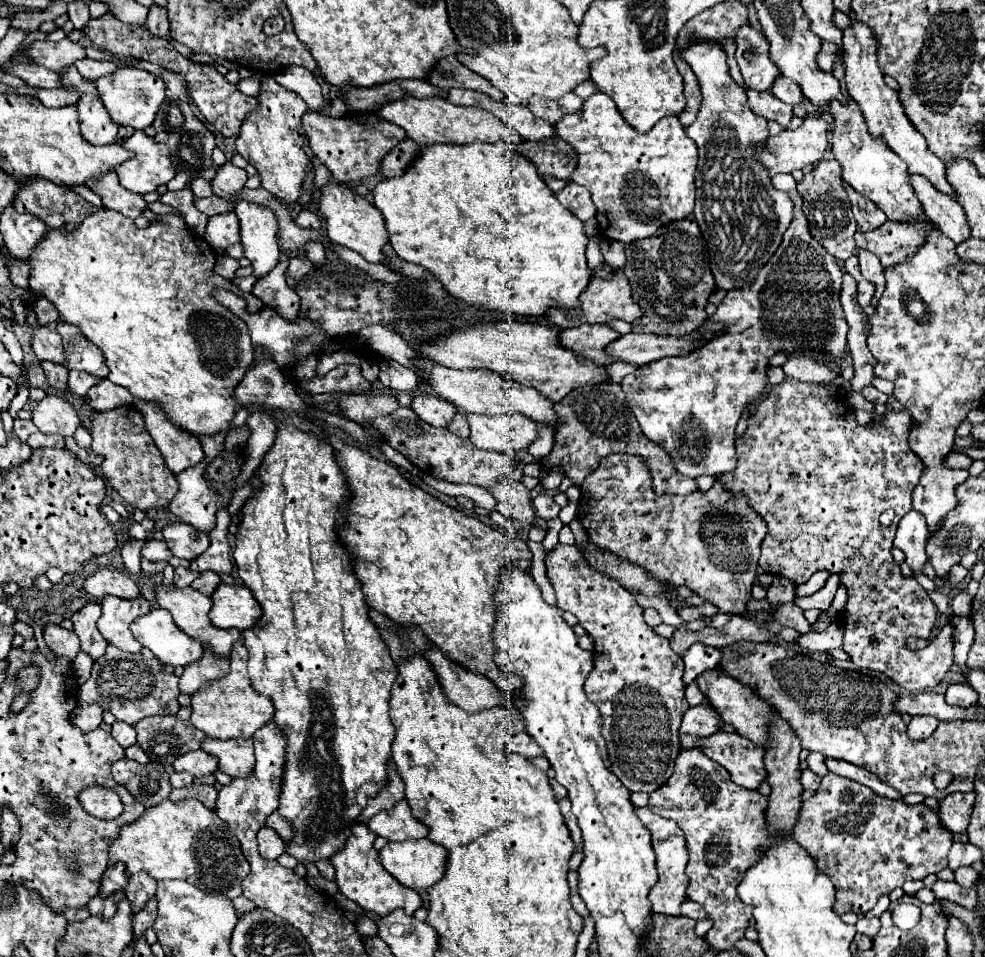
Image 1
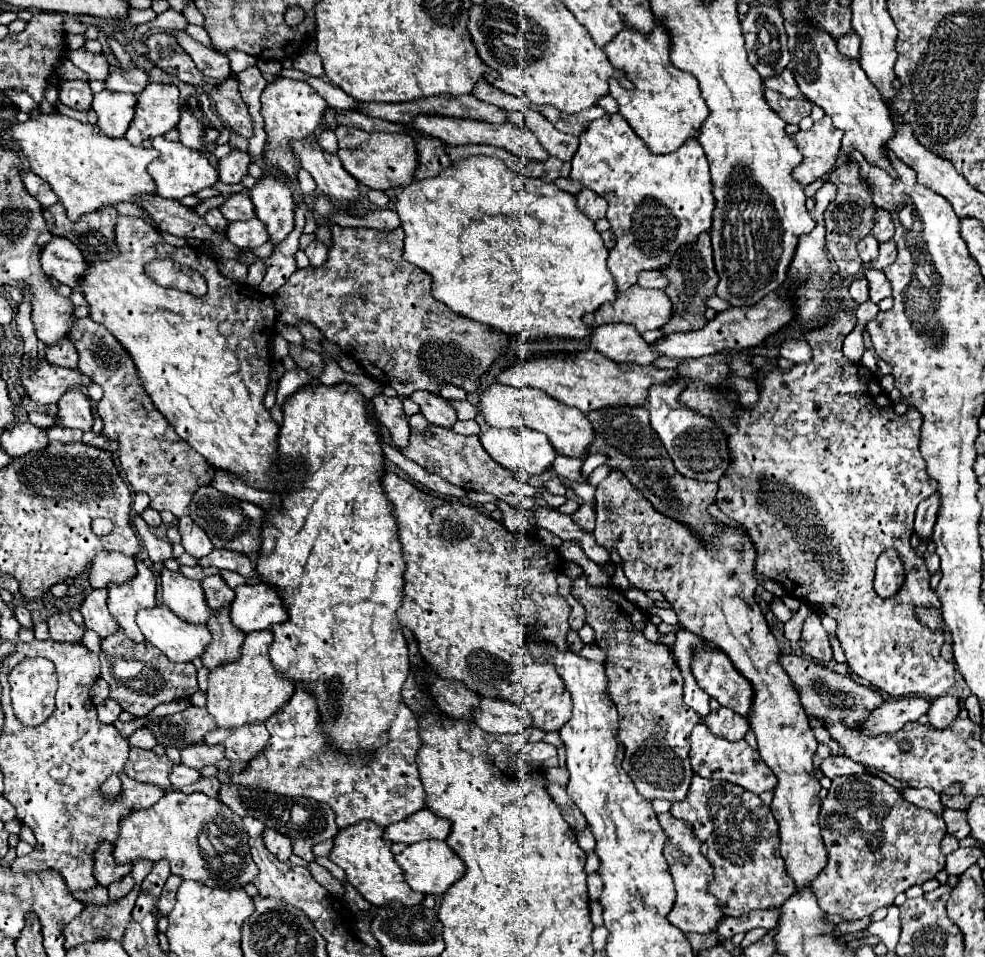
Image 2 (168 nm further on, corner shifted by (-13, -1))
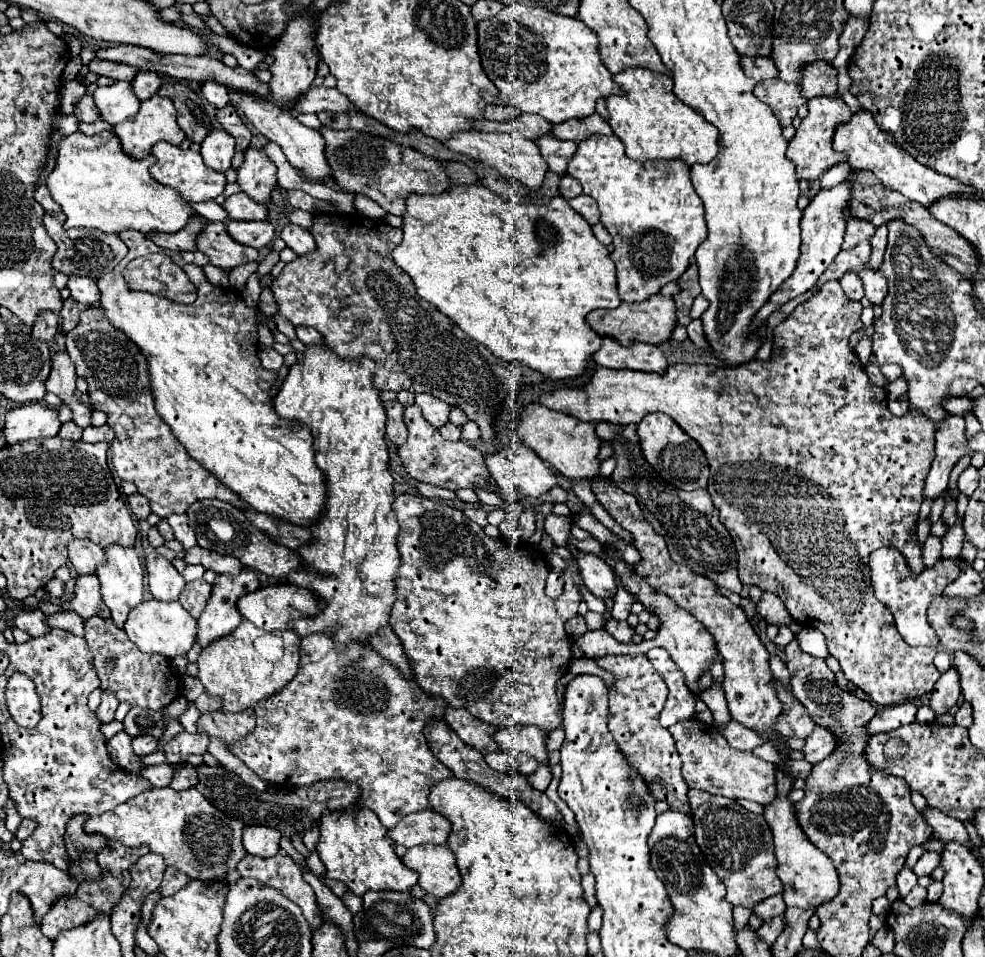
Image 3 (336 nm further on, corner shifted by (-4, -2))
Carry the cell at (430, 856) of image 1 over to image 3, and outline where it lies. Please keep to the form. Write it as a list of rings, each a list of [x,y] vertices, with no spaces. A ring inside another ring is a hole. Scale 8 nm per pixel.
[[[444,845],[410,847],[404,853],[402,863],[408,869],[416,871],[420,875],[418,885],[426,893],[432,893],[438,899],[454,893],[462,881],[460,871],[458,871],[456,861],[454,861],[454,855]]]

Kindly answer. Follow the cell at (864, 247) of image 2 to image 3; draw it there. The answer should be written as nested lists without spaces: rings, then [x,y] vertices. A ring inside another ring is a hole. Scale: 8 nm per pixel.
[[[850,219],[846,223],[846,235],[844,235],[844,243],[842,249],[852,249],[856,247],[860,241],[870,241],[870,237],[874,235],[874,225],[870,225],[868,221],[860,221],[860,219]]]

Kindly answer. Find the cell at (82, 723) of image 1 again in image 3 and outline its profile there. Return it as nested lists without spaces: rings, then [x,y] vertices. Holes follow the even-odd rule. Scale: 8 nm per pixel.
[[[104,691],[104,693],[102,693],[102,703],[100,703],[98,711],[96,711],[98,719],[100,719],[102,723],[114,721],[114,711],[116,711],[116,707],[118,707],[118,699],[116,699],[110,691]]]

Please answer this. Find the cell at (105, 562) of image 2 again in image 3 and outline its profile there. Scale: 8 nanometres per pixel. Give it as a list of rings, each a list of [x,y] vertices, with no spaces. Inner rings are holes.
[[[76,539],[68,545],[70,563],[78,575],[92,575],[100,565],[104,565],[104,549],[88,539]]]

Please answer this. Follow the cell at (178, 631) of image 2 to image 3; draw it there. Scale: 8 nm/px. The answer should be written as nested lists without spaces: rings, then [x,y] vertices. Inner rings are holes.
[[[150,599],[150,601],[142,601],[130,611],[124,623],[124,631],[132,639],[132,643],[138,645],[142,653],[148,653],[148,655],[158,653],[166,659],[176,659],[180,655],[186,655],[194,645],[196,633],[198,633],[198,621],[178,601],[162,603],[162,601]]]

